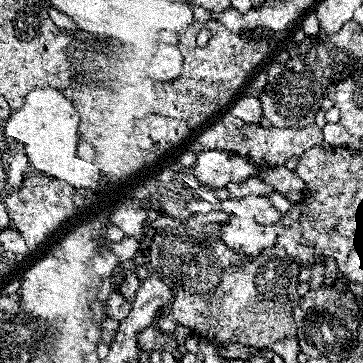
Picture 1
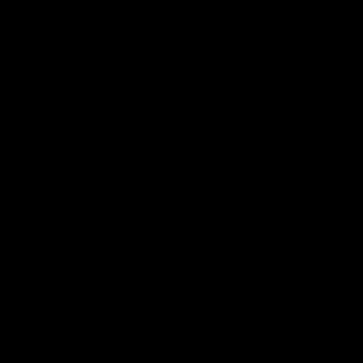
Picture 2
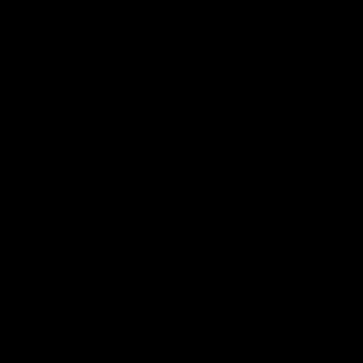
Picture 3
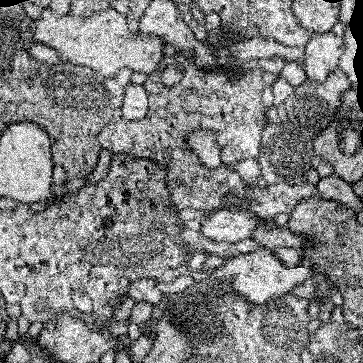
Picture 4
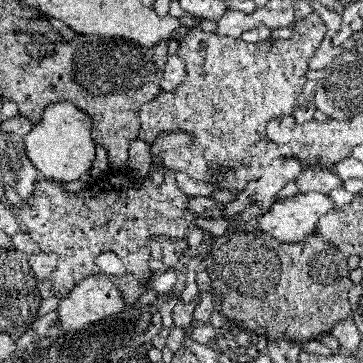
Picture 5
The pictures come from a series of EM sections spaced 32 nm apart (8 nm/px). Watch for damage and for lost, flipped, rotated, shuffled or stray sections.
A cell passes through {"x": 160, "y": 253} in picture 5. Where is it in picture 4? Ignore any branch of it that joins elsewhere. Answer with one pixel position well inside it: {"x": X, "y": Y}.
{"x": 146, "y": 291}

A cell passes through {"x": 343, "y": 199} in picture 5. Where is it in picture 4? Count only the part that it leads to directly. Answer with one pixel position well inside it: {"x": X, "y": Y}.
{"x": 289, "y": 256}

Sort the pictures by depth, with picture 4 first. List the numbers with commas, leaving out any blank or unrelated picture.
4, 1, 5

